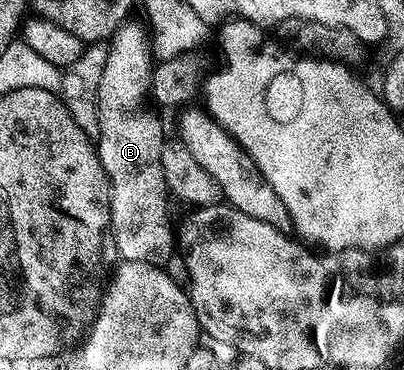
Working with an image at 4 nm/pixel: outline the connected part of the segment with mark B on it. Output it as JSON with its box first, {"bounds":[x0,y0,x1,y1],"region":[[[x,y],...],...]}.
{"bounds":[95,21,175,265],"region":[[[126,21],[108,40],[103,77],[99,77],[97,90],[100,135],[96,136],[95,146],[109,179],[112,246],[117,246],[122,260],[165,265],[173,255],[173,247],[175,251],[175,231],[169,228],[171,196],[165,188],[161,164],[167,134],[160,117],[144,107],[155,66],[155,58],[149,52],[151,35],[146,28],[145,31],[139,24]]]}

